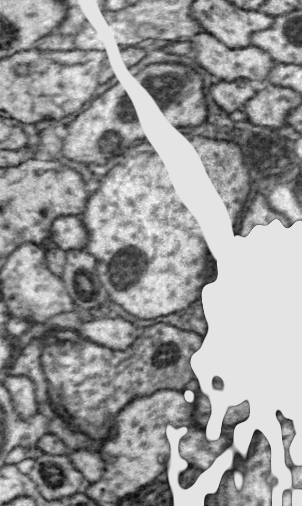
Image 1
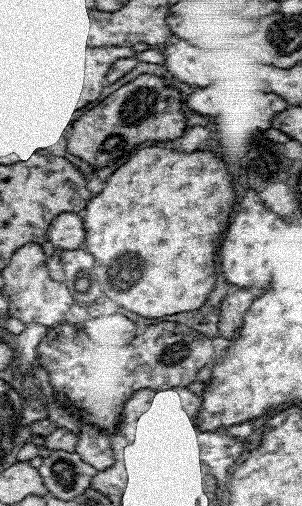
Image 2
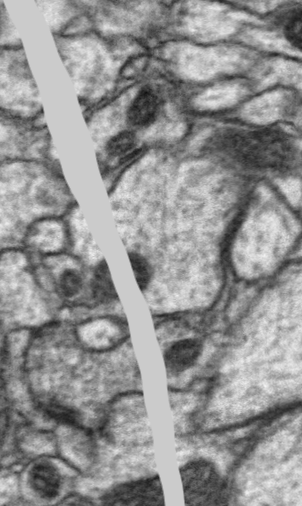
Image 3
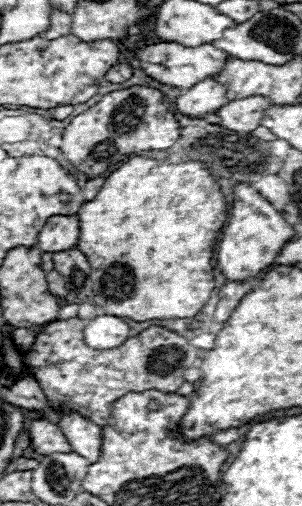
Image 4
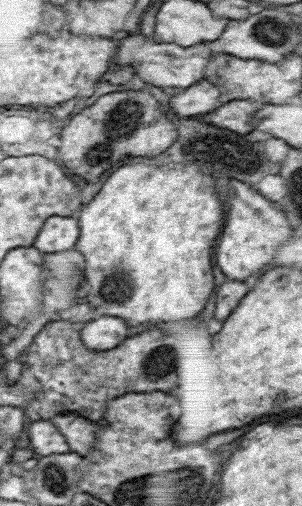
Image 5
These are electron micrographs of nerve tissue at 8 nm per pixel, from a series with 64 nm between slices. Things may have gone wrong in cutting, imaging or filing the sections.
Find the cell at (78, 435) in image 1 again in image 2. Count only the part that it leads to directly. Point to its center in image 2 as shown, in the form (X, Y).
(59, 416)

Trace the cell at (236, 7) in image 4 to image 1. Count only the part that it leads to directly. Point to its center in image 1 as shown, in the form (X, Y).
(278, 5)

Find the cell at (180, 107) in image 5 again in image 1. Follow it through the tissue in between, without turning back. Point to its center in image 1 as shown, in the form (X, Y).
(233, 96)

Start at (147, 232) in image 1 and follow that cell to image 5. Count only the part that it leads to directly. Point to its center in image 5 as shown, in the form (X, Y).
(147, 237)

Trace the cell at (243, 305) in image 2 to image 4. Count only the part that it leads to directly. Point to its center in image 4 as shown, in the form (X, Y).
(230, 297)

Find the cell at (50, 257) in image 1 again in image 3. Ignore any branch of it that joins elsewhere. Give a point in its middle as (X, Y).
(44, 278)

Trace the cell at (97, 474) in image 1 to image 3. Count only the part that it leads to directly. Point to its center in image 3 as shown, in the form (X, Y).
(76, 445)

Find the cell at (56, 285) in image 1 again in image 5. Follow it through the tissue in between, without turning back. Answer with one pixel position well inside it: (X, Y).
(19, 290)

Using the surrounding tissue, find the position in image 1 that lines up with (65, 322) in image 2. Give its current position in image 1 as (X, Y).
(62, 324)

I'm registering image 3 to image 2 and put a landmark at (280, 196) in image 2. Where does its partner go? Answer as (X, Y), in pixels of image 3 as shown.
(295, 192)

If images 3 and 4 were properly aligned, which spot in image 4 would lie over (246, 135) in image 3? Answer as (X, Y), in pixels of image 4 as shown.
(231, 139)

